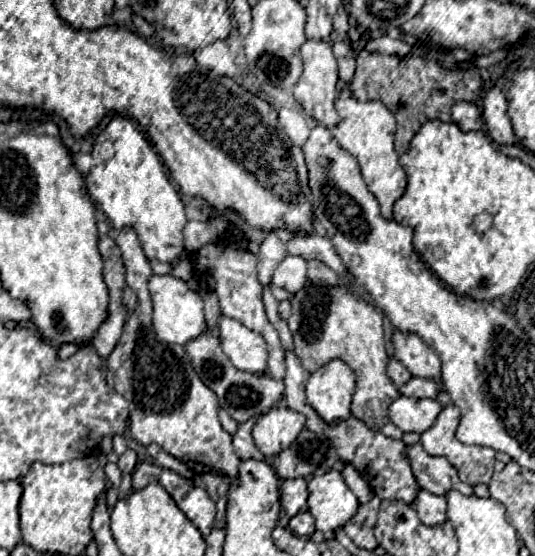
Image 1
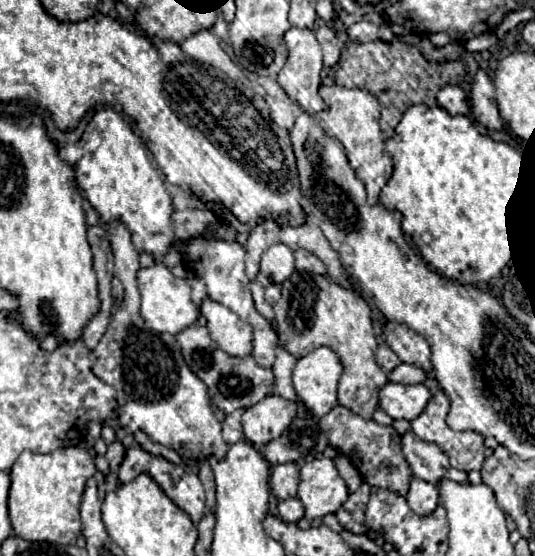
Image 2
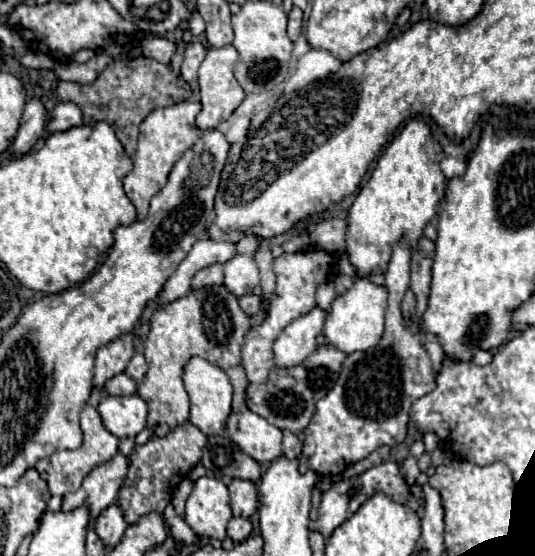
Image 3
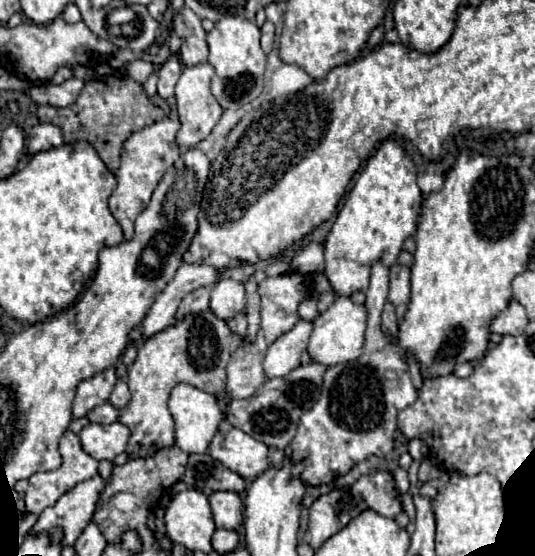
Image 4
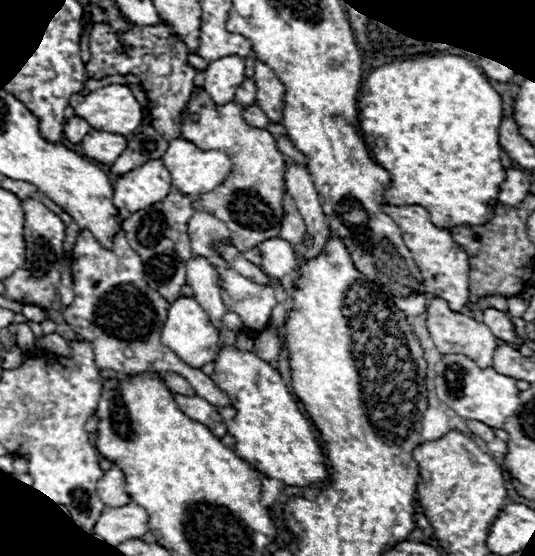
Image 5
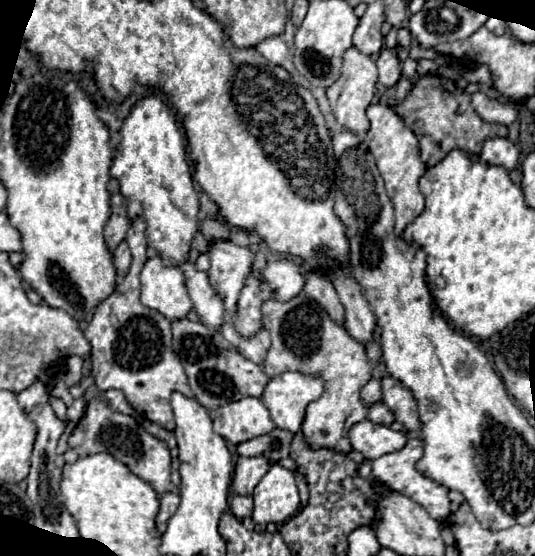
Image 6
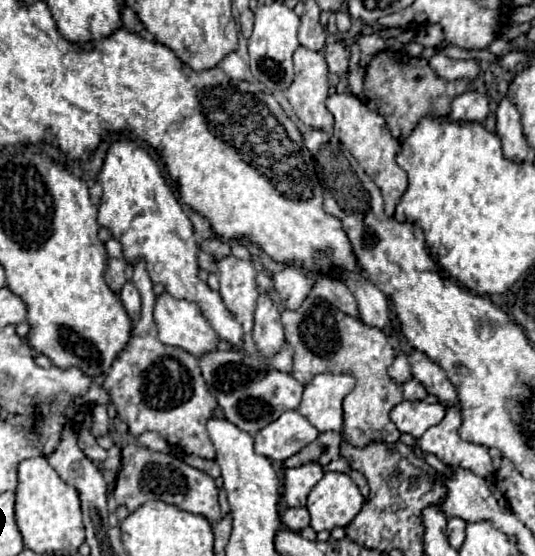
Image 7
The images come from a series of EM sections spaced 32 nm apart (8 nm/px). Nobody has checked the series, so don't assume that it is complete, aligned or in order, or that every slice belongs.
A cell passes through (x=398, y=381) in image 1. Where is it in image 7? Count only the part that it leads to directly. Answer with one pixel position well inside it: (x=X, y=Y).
(x=399, y=370)

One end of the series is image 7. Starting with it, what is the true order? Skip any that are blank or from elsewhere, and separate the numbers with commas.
7, 6, 5, 4, 3, 2, 1

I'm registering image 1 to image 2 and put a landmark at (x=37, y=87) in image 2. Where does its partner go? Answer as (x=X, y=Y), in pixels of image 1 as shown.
(x=52, y=97)

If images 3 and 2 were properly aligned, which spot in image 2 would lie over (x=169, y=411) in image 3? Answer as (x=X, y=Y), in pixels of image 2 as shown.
(x=357, y=397)

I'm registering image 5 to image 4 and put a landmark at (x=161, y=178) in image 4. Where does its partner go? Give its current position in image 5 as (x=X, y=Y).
(x=416, y=265)

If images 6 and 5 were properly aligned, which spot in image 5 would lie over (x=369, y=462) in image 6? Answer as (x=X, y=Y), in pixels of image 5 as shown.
(x=204, y=63)

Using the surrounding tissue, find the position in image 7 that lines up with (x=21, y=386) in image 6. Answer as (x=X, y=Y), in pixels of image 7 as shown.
(x=52, y=451)

